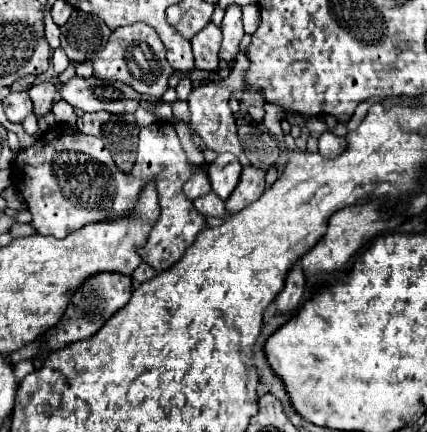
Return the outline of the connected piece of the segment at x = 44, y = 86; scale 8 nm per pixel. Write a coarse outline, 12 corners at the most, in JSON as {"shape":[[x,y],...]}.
{"shape":[[51,81],[33,85],[33,113],[45,115],[53,107],[55,85]]}

